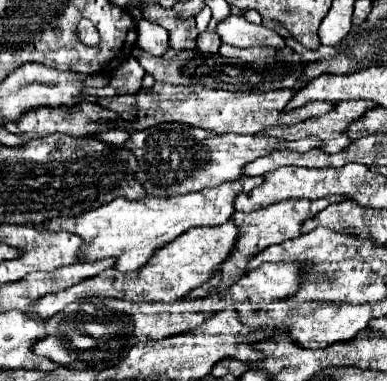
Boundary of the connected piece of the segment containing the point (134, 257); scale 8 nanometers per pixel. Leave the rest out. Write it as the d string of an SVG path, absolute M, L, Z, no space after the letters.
M241 179L233 183L223 183L221 187L211 187L199 193L189 195L171 195L171 197L153 197L143 195L141 199L117 197L97 211L85 211L85 215L75 215L73 219L49 219L43 223L49 231L69 231L83 239L81 261L97 261L105 257L115 259L117 271L135 271L141 269L153 251L161 249L165 243L173 241L189 227L215 227L227 223L233 215L233 199L241 193Z

